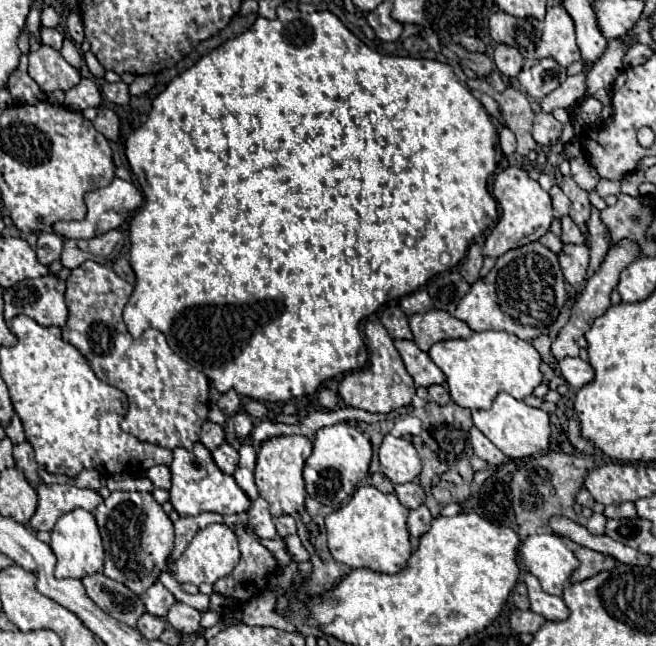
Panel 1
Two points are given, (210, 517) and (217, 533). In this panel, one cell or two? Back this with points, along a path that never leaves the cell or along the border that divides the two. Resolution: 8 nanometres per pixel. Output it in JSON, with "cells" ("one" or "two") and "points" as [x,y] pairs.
{"cells":"two","points":[[170,559],[179,558],[199,530],[207,528],[209,524],[222,523]]}

